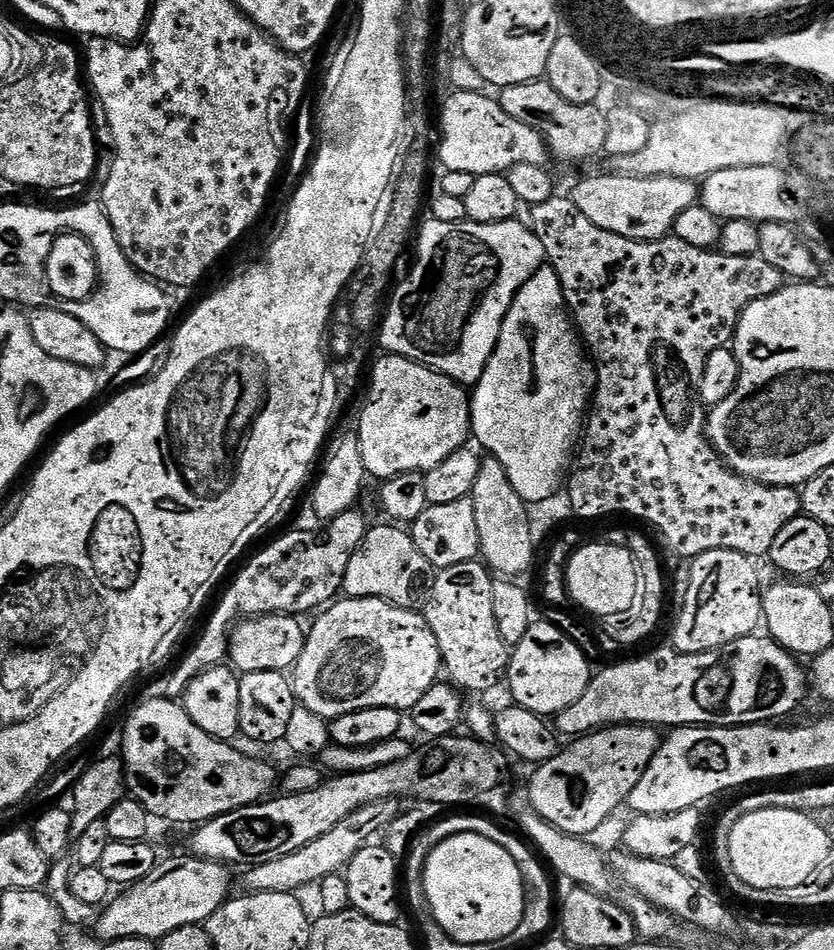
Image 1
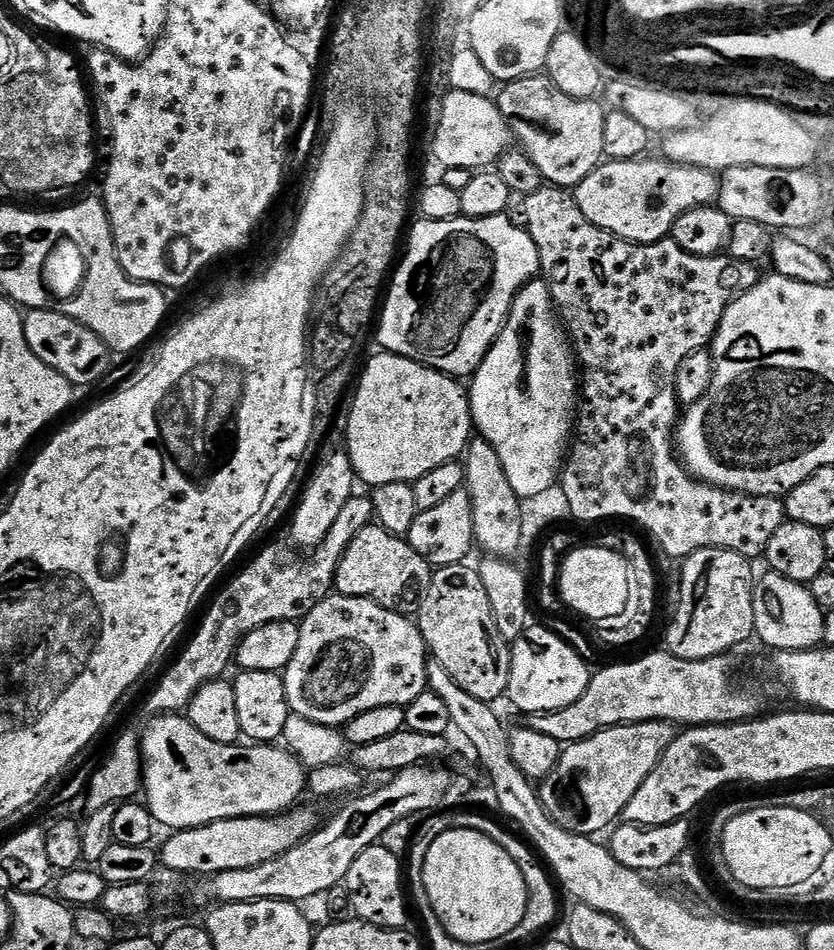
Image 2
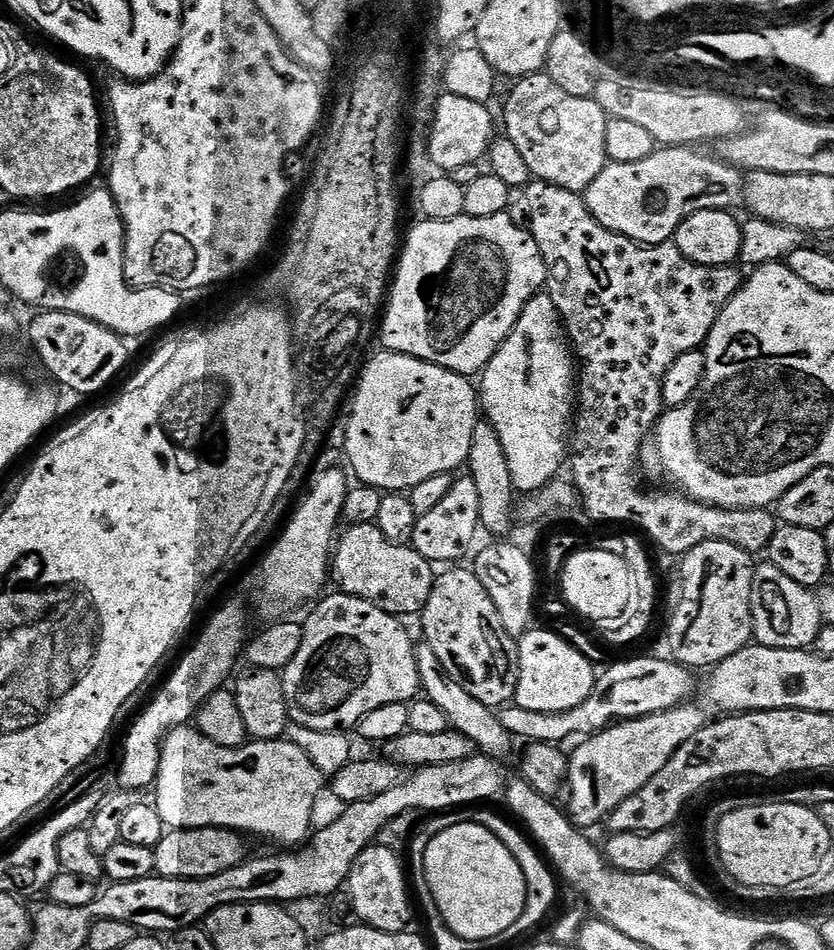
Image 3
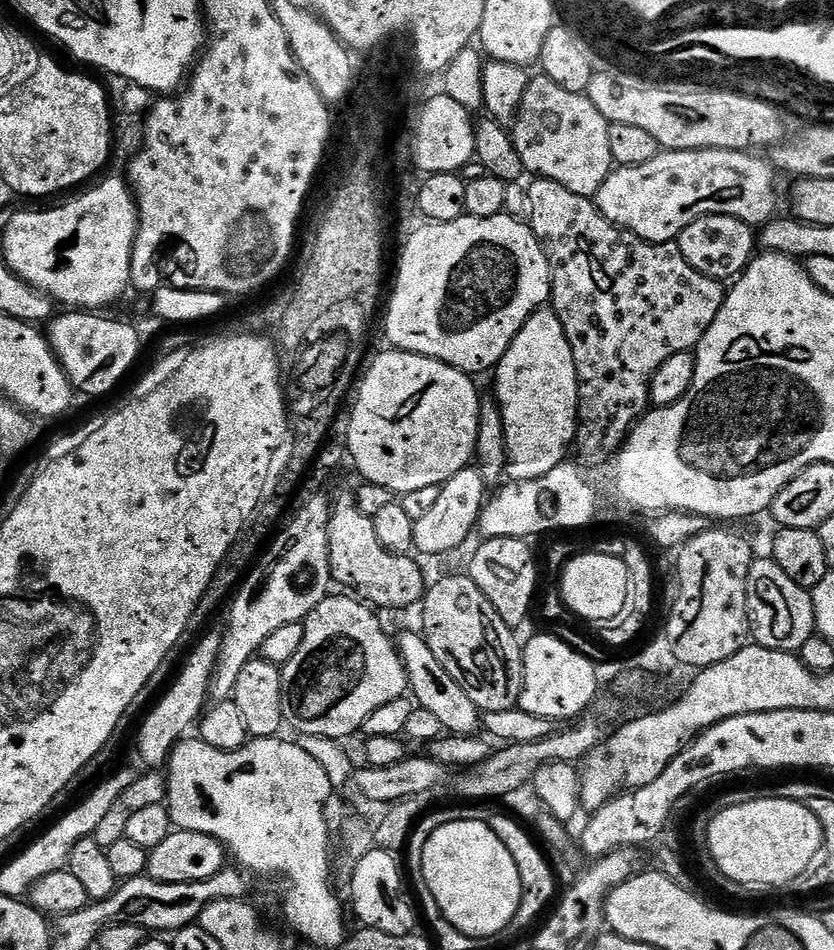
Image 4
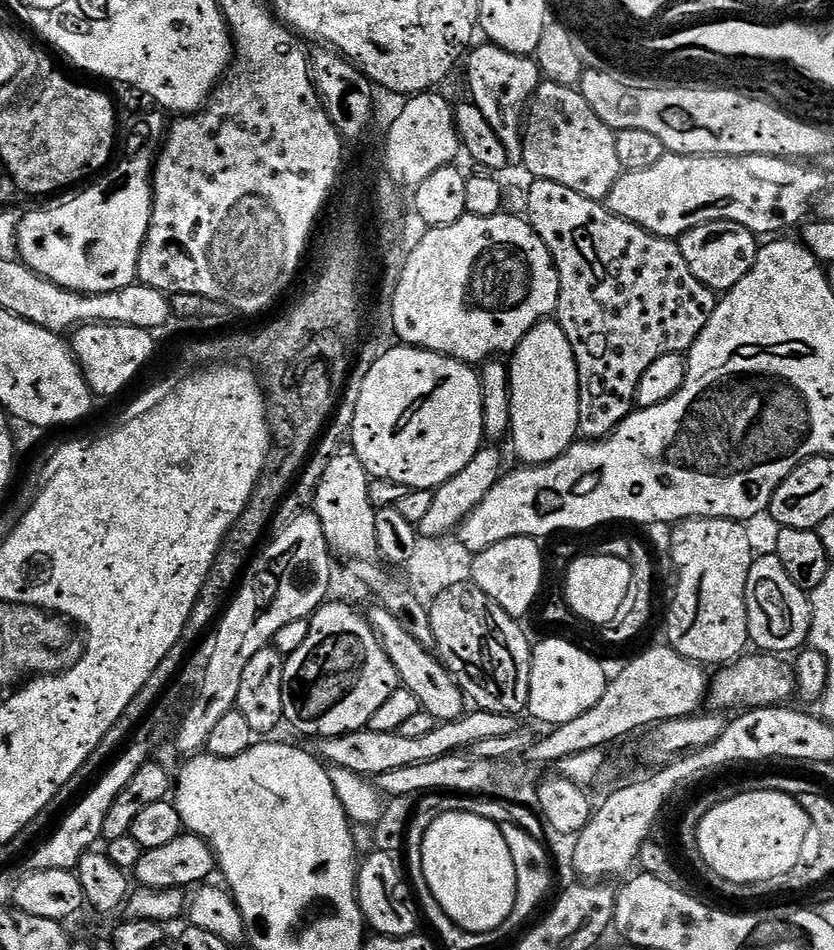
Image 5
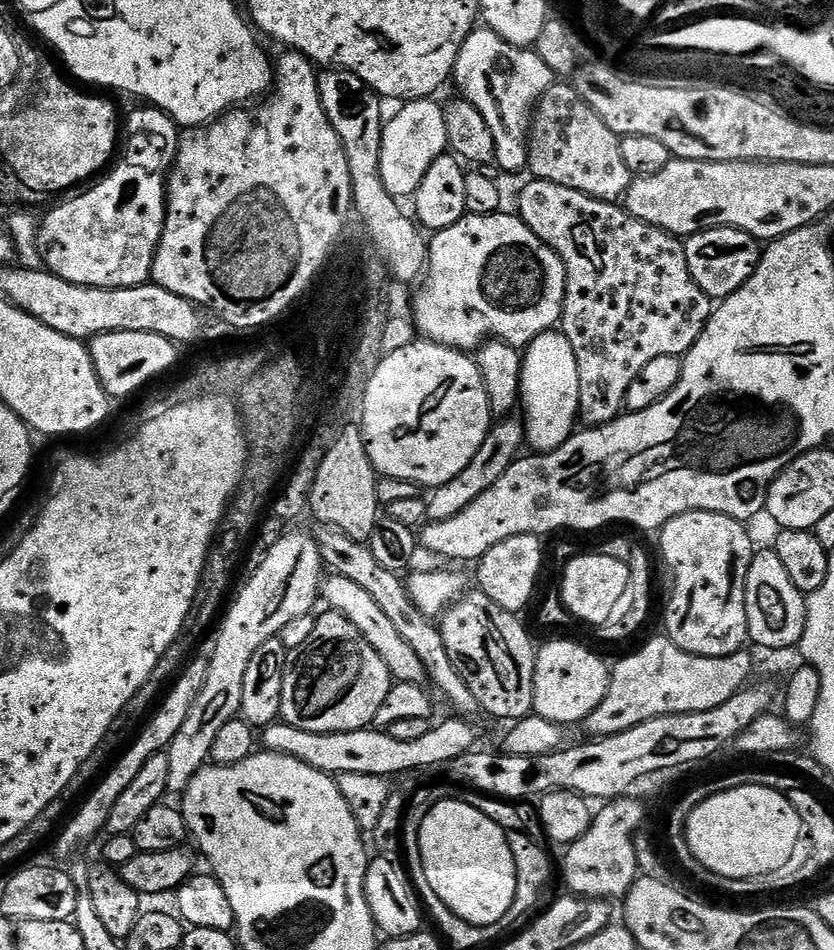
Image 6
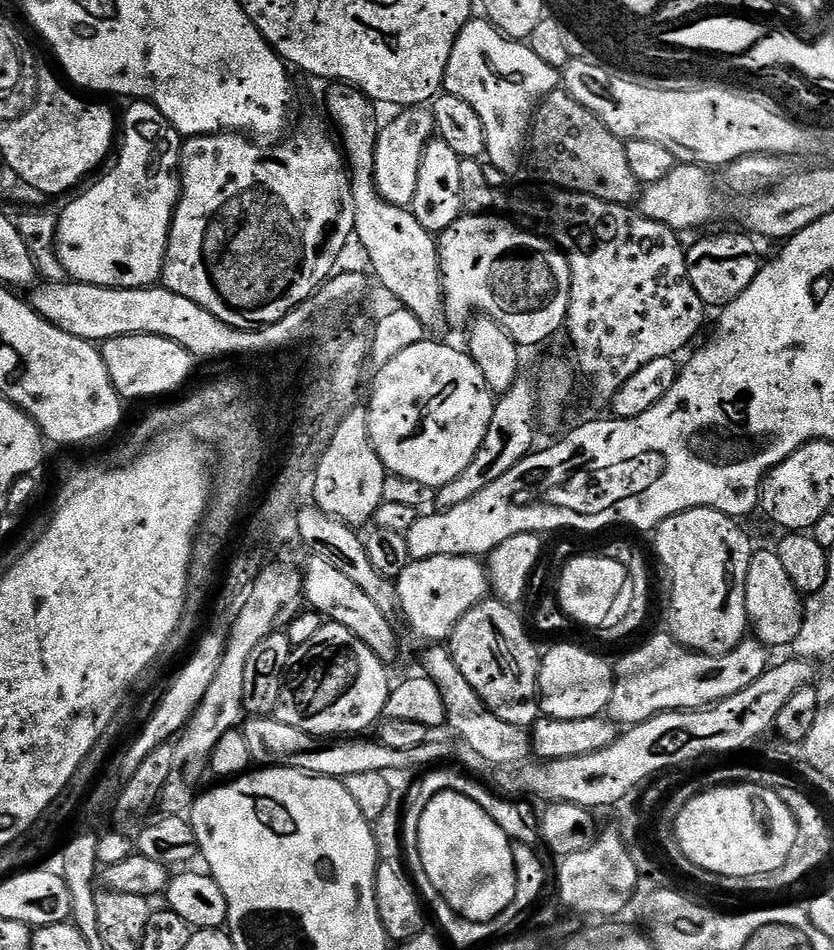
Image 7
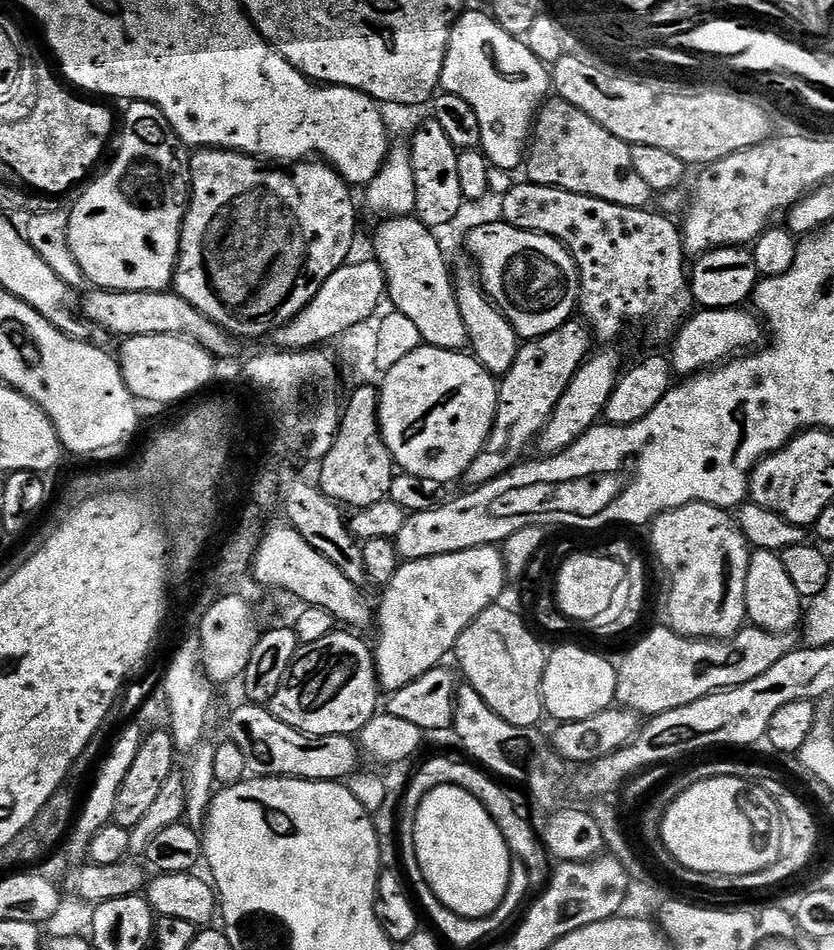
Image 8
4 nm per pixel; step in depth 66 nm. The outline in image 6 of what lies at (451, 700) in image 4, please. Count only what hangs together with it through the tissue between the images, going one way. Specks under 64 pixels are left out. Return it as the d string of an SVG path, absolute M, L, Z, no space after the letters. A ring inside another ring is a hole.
M329 575L322 584L322 600L323 603L328 603L327 607L331 611L345 616L358 630L358 634L362 634L362 638L366 638L366 642L374 646L378 658L386 662L393 681L401 684L423 685L425 683L424 667L422 662L418 662L418 654L414 654L413 648L403 640L402 634L394 630L390 618L386 618L384 611L374 603L374 598L370 598L370 594L366 594L366 590L362 590L362 586L350 582L350 578Z

